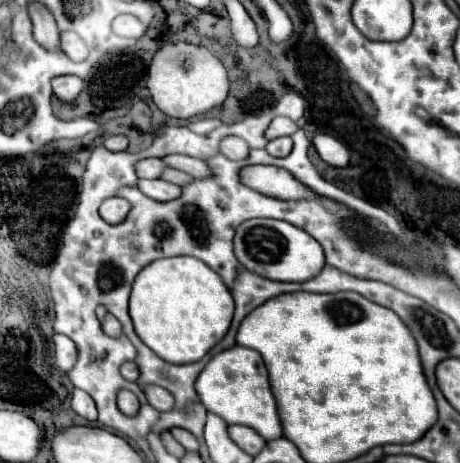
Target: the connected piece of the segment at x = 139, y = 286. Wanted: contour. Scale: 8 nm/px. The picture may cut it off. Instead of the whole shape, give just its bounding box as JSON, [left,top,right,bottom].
[130,256,234,364]

